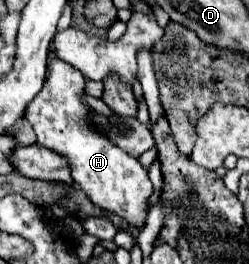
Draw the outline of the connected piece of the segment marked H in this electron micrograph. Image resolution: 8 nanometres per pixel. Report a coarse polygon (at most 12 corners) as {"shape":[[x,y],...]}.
{"shape":[[49,64],[25,118],[89,200],[141,230],[147,168],[89,122],[85,78]]}

